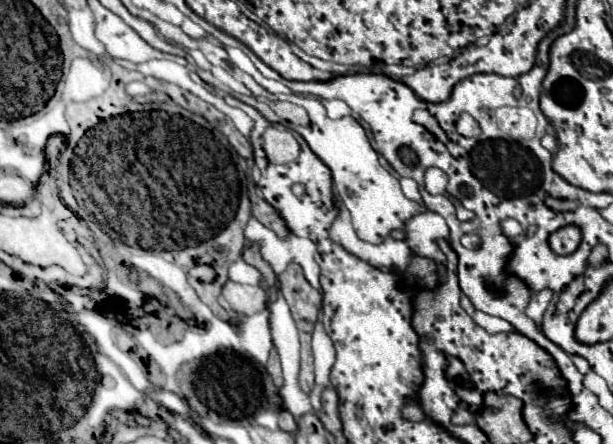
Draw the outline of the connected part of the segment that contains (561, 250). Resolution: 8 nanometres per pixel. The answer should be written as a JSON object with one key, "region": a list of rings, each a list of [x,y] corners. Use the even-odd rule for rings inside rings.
{"region":[[[567,225],[557,229],[555,233],[549,235],[549,247],[557,253],[557,255],[569,255],[579,247],[581,241],[581,233],[575,225]]]}

